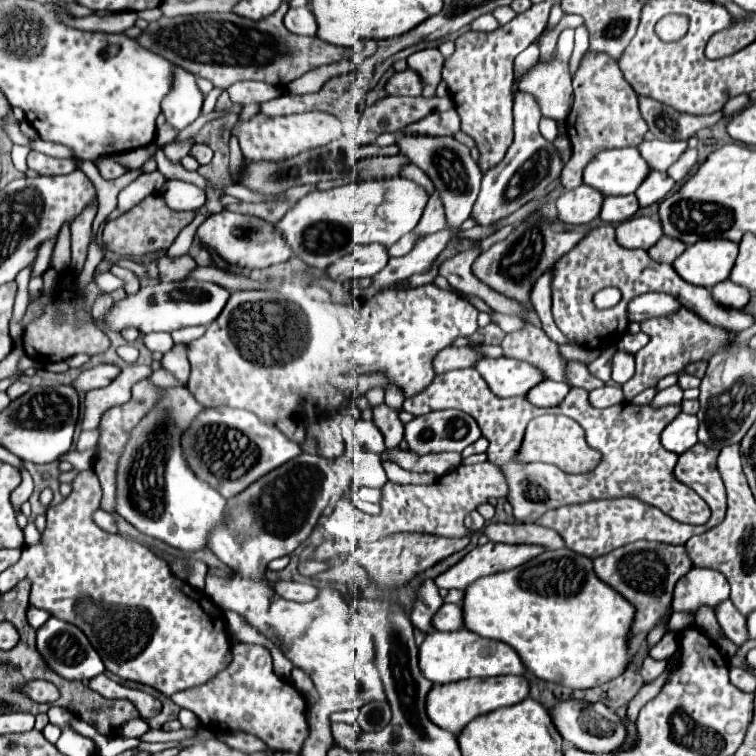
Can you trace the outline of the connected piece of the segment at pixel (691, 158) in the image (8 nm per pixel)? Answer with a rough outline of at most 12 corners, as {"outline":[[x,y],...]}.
{"outline":[[688,150],[668,168],[668,176],[680,182],[698,158]]}

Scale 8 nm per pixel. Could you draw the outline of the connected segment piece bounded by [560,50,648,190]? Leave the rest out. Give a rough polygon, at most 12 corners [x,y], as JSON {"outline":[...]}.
{"outline":[[588,50],[566,118],[566,190],[598,152],[638,146],[636,92],[608,54]]}

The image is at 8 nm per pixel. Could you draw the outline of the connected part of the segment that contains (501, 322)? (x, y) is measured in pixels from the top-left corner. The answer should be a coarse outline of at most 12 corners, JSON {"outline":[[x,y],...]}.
{"outline":[[492,312],[492,322],[504,332],[522,328],[516,316]]}

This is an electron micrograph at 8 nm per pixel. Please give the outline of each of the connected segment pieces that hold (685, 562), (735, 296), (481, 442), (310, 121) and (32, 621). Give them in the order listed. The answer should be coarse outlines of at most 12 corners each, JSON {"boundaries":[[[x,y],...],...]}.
{"boundaries":[[[638,540],[594,558],[636,608],[628,640],[670,618],[692,562],[684,546]],[[732,280],[716,284],[710,292],[722,306],[740,310],[750,302],[750,290]],[[482,436],[462,450],[462,458],[486,452],[488,440]],[[328,112],[232,126],[248,162],[292,158],[342,136]],[[30,606],[26,612],[32,628],[40,626],[50,618],[44,610]]]}

